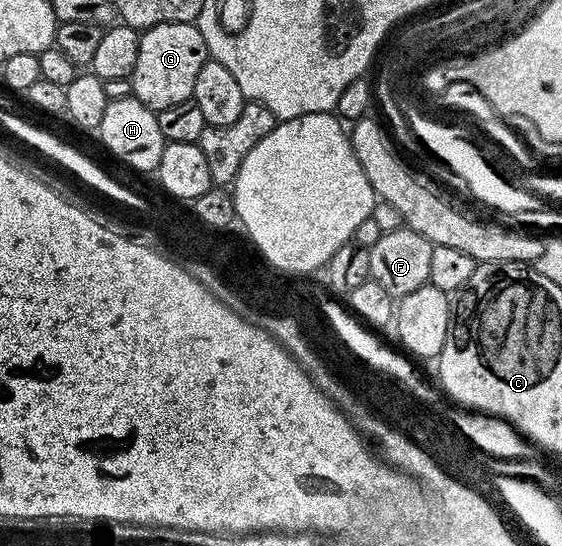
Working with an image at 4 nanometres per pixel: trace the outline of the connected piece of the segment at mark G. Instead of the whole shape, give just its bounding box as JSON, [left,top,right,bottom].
[131,23,209,112]

